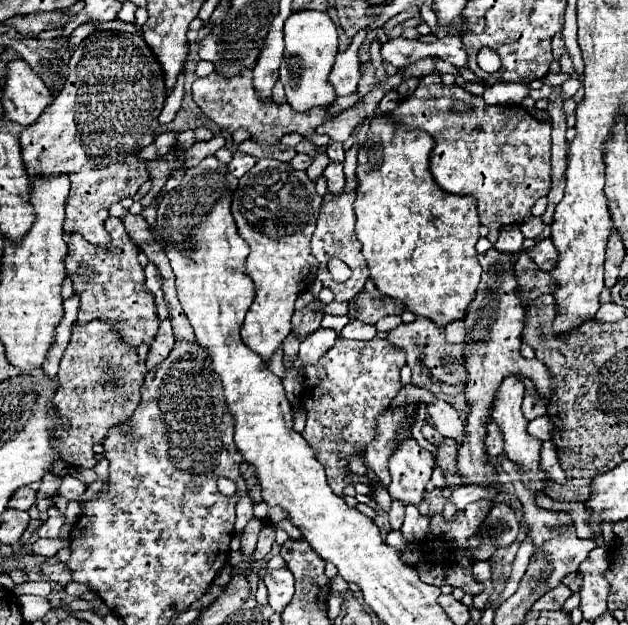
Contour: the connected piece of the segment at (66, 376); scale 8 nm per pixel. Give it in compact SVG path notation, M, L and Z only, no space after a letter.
M92 320L80 328L72 328L72 338L58 370L60 392L54 396L60 414L72 420L72 428L60 436L58 444L60 458L66 464L84 468L96 464L96 452L92 446L104 442L108 428L122 424L136 410L146 372L148 370L144 362L140 362L138 352L128 348L104 322Z

